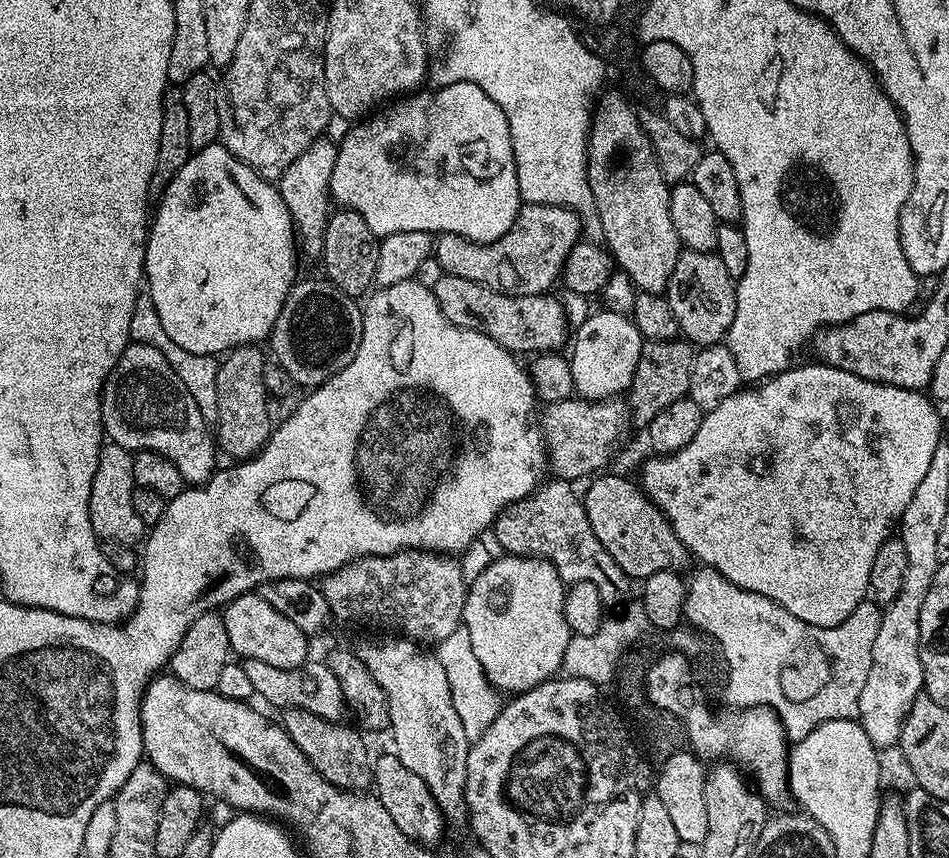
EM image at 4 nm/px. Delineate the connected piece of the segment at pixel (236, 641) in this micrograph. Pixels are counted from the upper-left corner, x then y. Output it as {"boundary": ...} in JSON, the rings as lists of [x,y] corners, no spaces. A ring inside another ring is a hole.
{"boundary":[[[253,590],[235,596],[223,609],[222,615],[226,634],[232,640],[232,650],[237,657],[266,662],[266,666],[279,668],[297,668],[309,659],[309,637],[304,636],[302,630],[298,630],[298,626],[294,626],[294,622],[286,618],[286,614],[274,610],[274,606],[270,606],[270,602],[266,602],[259,591]]]}

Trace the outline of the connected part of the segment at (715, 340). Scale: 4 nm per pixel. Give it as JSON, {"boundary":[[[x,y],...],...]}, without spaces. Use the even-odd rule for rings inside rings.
{"boundary":[[[681,251],[678,262],[674,262],[674,274],[670,274],[666,295],[674,318],[678,318],[683,339],[696,346],[707,346],[721,343],[727,337],[730,322],[734,322],[736,285],[715,251]]]}

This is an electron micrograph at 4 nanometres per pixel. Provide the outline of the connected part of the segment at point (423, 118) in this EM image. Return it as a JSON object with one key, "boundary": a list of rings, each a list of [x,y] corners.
{"boundary":[[[470,82],[445,84],[435,90],[405,95],[351,125],[336,150],[334,174],[330,174],[331,199],[335,203],[337,200],[340,208],[362,214],[370,230],[381,238],[395,232],[422,230],[433,234],[449,232],[475,244],[489,244],[514,226],[522,207],[510,122],[506,122],[502,106],[486,90]]]}

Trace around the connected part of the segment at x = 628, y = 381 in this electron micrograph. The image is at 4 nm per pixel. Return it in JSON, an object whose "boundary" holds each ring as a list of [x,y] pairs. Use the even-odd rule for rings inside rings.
{"boundary":[[[593,311],[581,325],[576,326],[570,340],[575,395],[581,400],[611,400],[627,393],[632,386],[634,370],[638,370],[638,358],[645,341],[631,316],[599,311]]]}

